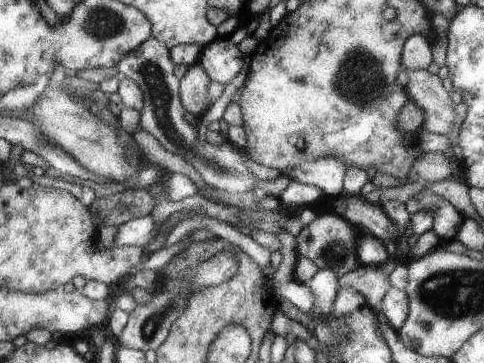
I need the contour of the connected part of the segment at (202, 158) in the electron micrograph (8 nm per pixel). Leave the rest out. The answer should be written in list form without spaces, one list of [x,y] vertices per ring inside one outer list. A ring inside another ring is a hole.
[[[151,36],[118,62],[119,77],[131,78],[145,95],[145,105],[140,116],[141,128],[153,134],[165,150],[185,158],[212,188],[228,193],[253,192],[259,178],[246,166],[246,158],[236,145],[228,138],[219,145],[201,141],[199,133],[185,120],[186,110],[179,96],[180,79],[175,74],[175,65],[167,45]]]

